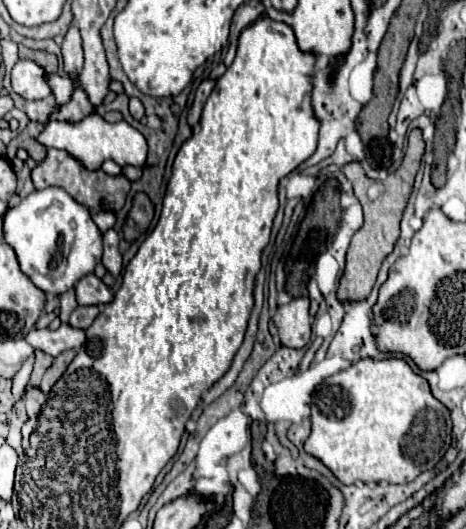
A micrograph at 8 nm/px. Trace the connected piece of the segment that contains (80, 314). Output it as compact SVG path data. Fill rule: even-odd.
M78 306L70 316L70 326L86 330L90 326L90 322L94 322L98 312L100 312L98 306Z

